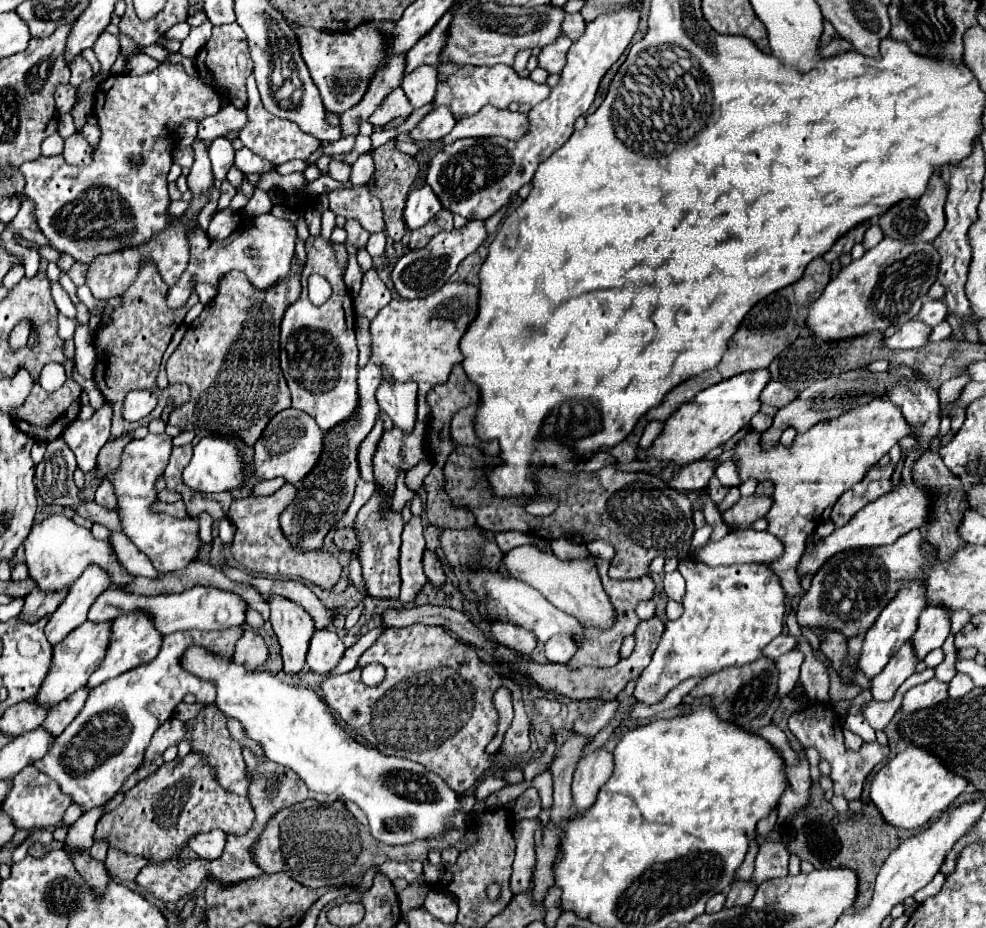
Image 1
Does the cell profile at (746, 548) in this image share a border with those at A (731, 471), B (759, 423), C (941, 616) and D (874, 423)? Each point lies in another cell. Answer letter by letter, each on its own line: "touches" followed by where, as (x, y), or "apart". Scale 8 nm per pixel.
A: apart
B: apart
C: apart
D: touches (779, 539)

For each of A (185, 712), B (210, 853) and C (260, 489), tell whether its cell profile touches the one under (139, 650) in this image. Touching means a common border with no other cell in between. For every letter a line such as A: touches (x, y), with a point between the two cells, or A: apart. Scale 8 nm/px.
A: apart
B: apart
C: apart

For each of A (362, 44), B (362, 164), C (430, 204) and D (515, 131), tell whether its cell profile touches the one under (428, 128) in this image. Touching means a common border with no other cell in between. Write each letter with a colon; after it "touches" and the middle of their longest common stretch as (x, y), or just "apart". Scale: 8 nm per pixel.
A: apart
B: apart
C: apart
D: touches (450, 131)

